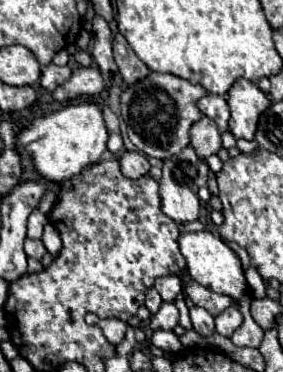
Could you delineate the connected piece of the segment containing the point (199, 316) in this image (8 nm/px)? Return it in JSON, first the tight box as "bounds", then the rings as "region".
{"bounds":[190,308,214,338],"region":[[[190,308],[190,318],[192,318],[192,326],[194,330],[202,336],[202,338],[210,338],[214,334],[214,318],[204,310],[204,308]]]}

